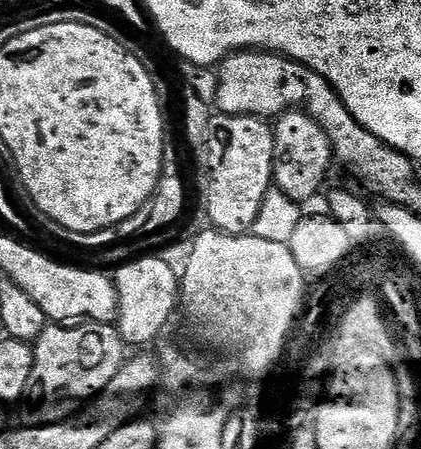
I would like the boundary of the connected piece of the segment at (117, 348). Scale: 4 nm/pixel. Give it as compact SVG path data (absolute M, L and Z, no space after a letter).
M83 321L78 325L47 325L33 346L33 373L29 373L27 394L21 404L22 422L32 427L47 427L51 423L62 423L74 416L84 404L106 391L109 381L117 377L125 362L123 338L119 335L118 326L109 323Z

